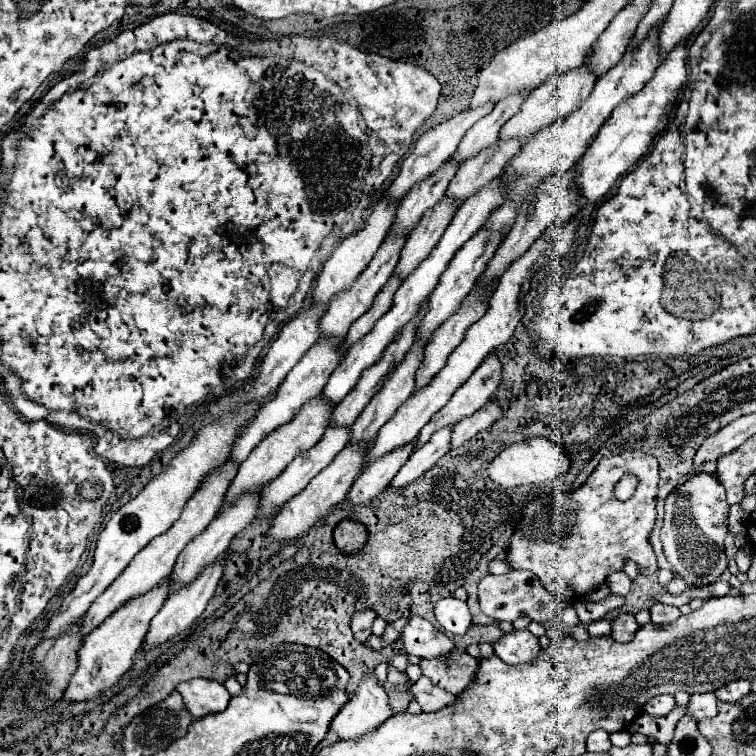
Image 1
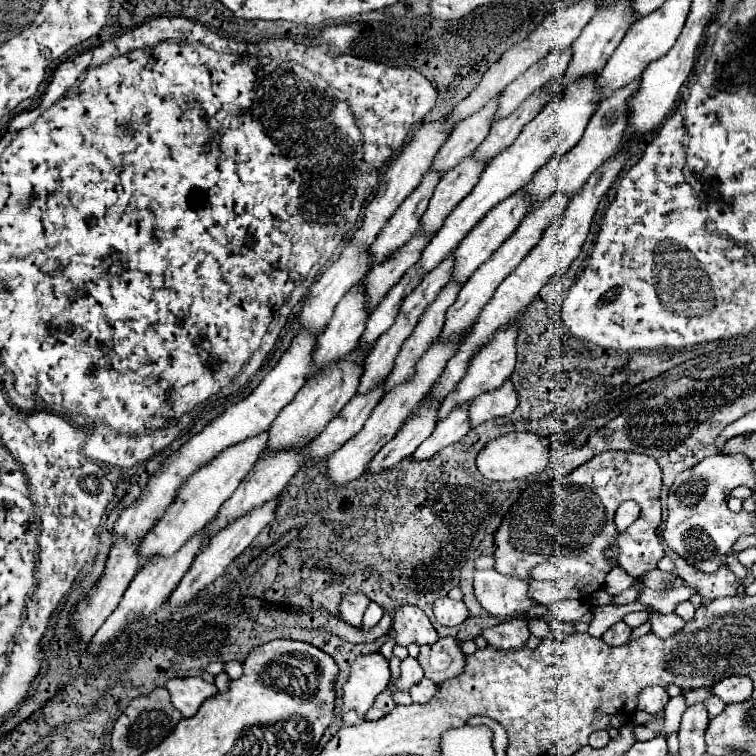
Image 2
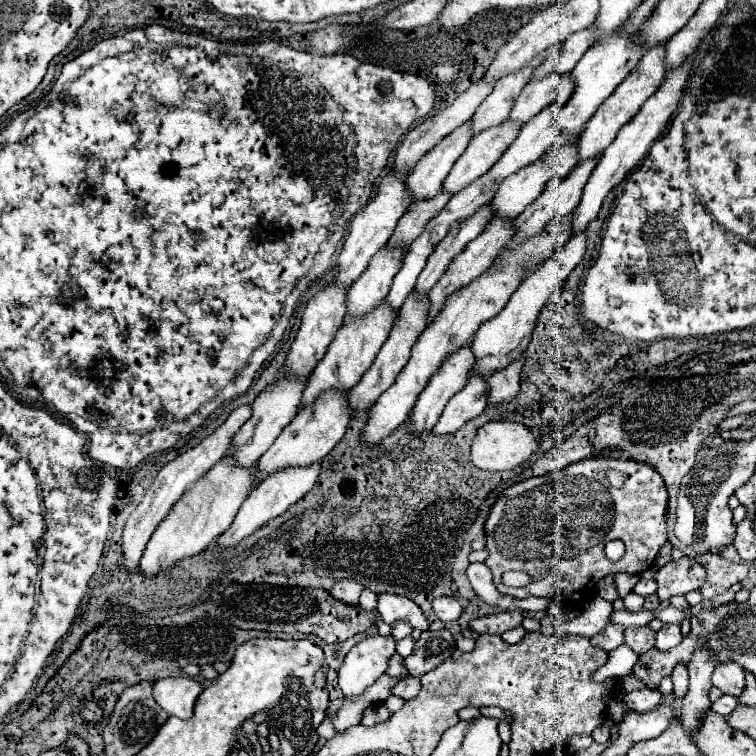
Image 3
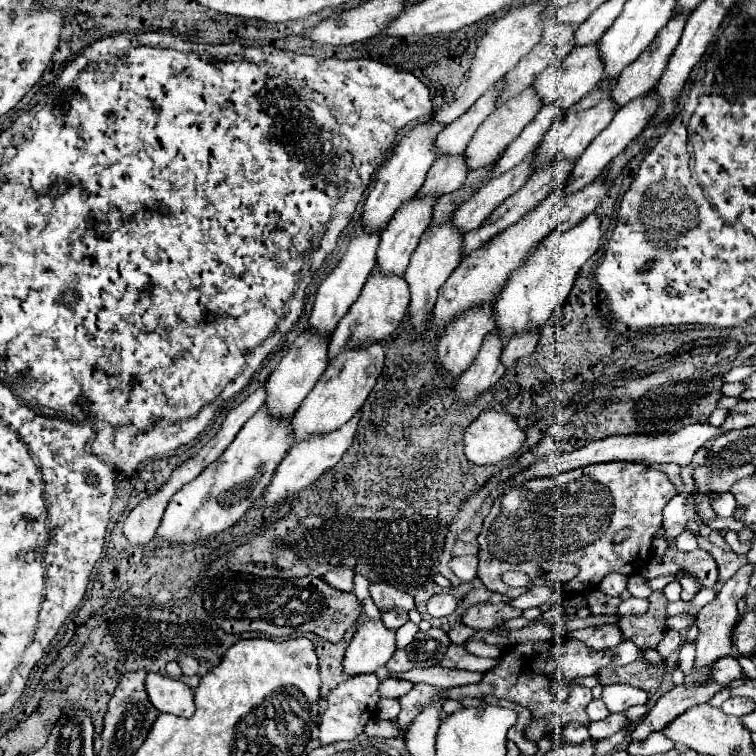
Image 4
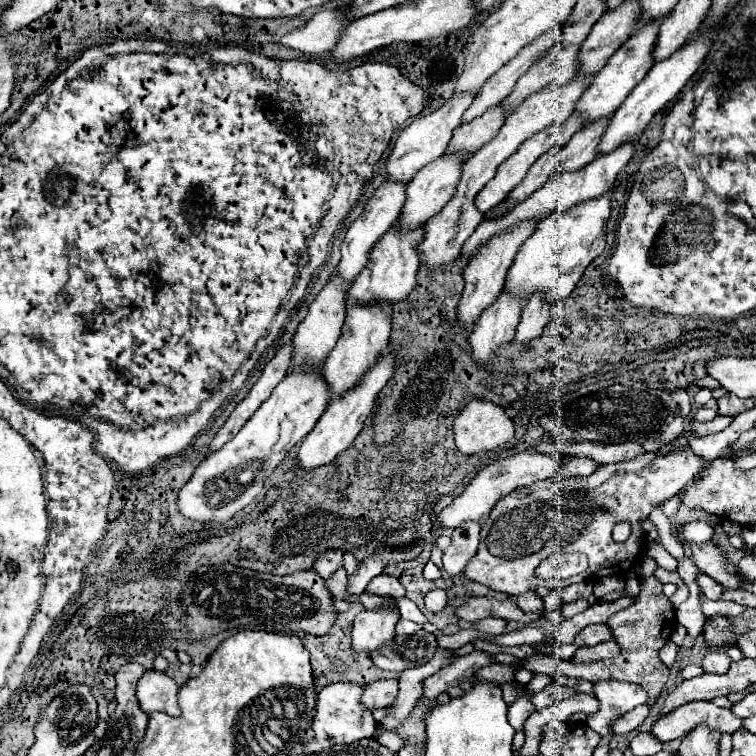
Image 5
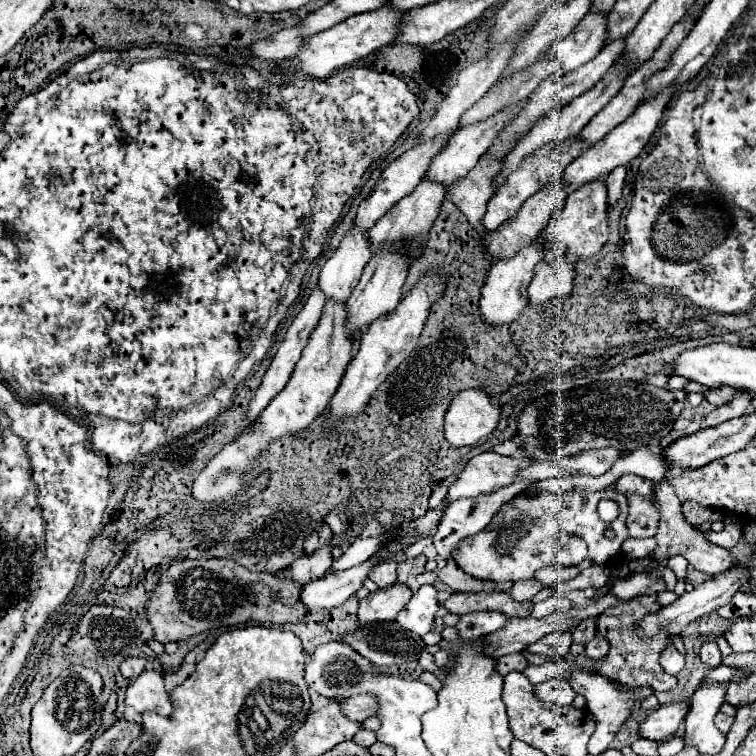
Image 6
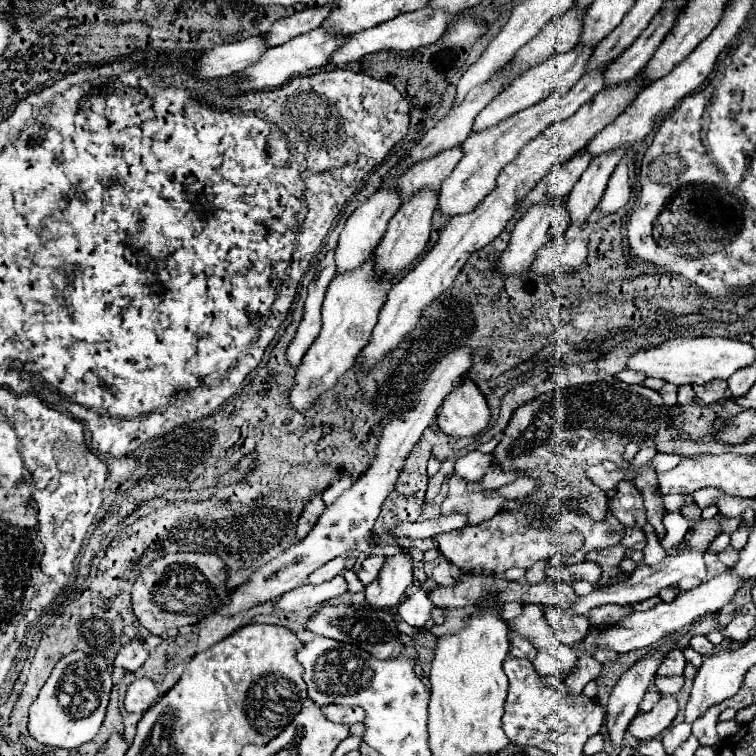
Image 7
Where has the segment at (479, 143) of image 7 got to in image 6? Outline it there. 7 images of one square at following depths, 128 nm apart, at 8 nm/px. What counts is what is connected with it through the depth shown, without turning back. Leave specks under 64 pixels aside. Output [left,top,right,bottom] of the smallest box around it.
[450,160,500,234]

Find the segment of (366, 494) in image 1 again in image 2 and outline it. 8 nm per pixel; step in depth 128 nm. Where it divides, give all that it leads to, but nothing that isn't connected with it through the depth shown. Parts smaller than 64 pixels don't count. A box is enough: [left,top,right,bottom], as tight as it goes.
[368,404,438,476]

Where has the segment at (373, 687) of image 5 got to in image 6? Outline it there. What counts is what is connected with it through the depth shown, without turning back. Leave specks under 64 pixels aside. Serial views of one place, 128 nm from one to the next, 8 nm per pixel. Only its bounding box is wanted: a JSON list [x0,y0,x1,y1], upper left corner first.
[342,694,378,722]

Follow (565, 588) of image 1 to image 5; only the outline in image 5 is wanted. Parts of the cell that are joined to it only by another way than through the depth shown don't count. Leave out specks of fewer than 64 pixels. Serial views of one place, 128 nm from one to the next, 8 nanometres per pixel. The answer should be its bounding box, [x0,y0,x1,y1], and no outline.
[464,448,702,596]

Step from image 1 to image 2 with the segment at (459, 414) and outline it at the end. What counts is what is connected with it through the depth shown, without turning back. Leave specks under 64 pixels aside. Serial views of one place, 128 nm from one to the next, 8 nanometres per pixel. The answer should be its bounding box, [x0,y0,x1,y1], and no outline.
[438,322,518,422]

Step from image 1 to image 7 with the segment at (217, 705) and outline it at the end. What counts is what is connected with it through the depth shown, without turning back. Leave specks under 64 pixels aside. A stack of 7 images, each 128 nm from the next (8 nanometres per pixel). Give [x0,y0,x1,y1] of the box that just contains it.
[124,678,158,714]

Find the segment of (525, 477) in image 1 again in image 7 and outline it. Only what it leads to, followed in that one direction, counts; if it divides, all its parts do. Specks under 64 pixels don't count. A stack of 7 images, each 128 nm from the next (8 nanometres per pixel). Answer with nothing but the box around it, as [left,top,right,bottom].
[436,380,490,438]

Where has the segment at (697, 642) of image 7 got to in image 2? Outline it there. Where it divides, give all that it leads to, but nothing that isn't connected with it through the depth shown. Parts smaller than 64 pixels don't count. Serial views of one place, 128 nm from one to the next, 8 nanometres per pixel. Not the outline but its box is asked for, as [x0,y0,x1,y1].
[712,676,752,704]

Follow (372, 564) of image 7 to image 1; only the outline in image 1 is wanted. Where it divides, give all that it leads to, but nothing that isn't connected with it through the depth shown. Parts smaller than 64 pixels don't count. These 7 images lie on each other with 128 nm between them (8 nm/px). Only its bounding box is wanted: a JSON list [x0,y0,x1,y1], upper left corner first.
[402,616,454,662]

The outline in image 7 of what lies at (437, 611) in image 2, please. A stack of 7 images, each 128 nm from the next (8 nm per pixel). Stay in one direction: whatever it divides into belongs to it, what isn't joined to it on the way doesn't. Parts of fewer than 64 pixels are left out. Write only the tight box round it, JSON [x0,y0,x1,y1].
[398,590,432,626]

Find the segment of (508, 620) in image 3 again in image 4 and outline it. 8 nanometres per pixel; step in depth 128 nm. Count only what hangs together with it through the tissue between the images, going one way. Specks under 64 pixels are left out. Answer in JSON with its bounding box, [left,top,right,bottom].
[462,604,522,630]

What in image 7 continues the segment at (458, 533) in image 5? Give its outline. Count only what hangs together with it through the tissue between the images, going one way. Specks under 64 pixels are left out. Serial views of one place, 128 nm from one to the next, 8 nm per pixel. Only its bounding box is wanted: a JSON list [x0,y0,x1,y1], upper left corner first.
[440,474,506,526]

